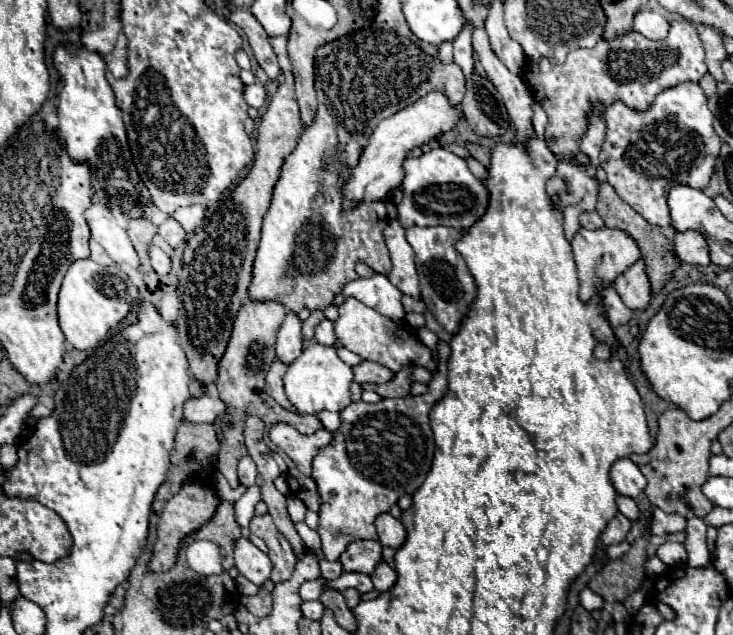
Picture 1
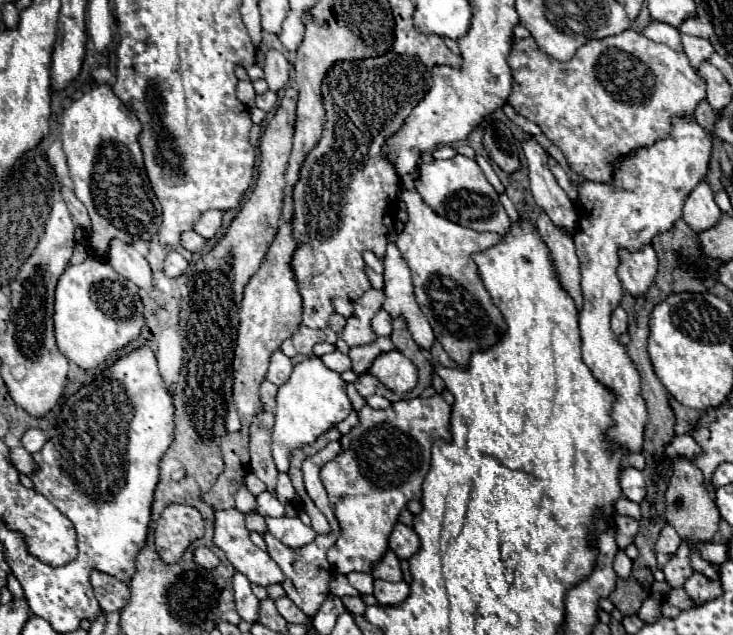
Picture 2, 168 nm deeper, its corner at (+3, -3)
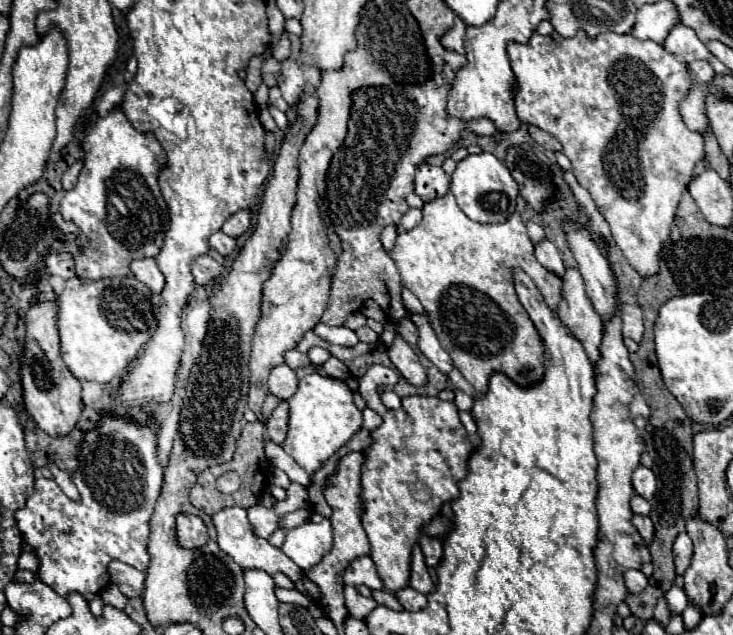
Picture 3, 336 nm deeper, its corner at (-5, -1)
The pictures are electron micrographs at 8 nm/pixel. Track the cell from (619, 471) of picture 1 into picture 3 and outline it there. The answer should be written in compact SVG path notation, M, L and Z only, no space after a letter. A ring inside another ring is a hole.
M640 465L634 471L634 475L632 475L632 485L634 485L634 489L636 489L636 493L640 497L644 497L644 499L650 501L652 495L654 495L654 491L656 491L656 477L654 477L652 469Z

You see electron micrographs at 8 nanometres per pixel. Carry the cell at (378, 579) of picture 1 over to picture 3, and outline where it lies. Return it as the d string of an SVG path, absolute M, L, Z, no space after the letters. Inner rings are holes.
M404 587L400 591L394 593L394 597L398 599L398 603L406 609L406 611L420 611L426 605L426 595L412 589L412 587Z

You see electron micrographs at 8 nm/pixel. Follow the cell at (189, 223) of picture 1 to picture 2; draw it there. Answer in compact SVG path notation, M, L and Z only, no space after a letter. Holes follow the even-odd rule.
M204 211L198 223L194 225L194 231L206 239L216 237L216 233L222 229L222 217L224 217L224 211Z

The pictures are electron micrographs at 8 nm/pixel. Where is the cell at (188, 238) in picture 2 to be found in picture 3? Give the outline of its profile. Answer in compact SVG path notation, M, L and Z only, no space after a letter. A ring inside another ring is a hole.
M220 231L212 233L208 243L210 243L210 247L212 247L214 251L218 251L220 255L230 255L230 253L236 249L236 239L234 239L234 237L228 237L228 235L220 233Z

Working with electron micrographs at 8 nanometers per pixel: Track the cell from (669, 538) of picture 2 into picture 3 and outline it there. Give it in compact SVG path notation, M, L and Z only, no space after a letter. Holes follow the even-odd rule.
M680 533L672 545L672 553L674 553L674 563L676 563L676 573L682 575L692 559L692 539L686 533Z

